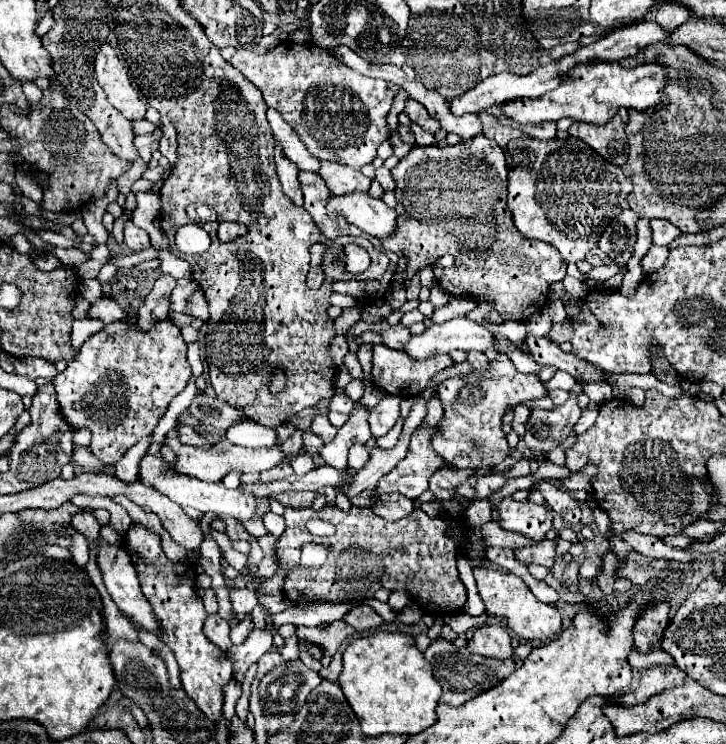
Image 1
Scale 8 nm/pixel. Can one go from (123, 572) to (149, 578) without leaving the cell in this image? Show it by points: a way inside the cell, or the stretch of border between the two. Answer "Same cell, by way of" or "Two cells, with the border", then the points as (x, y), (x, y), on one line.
Two cells, with the border (128, 551), (138, 574), (140, 589), (148, 603), (150, 603), (154, 617), (158, 620), (161, 629), (158, 636)

